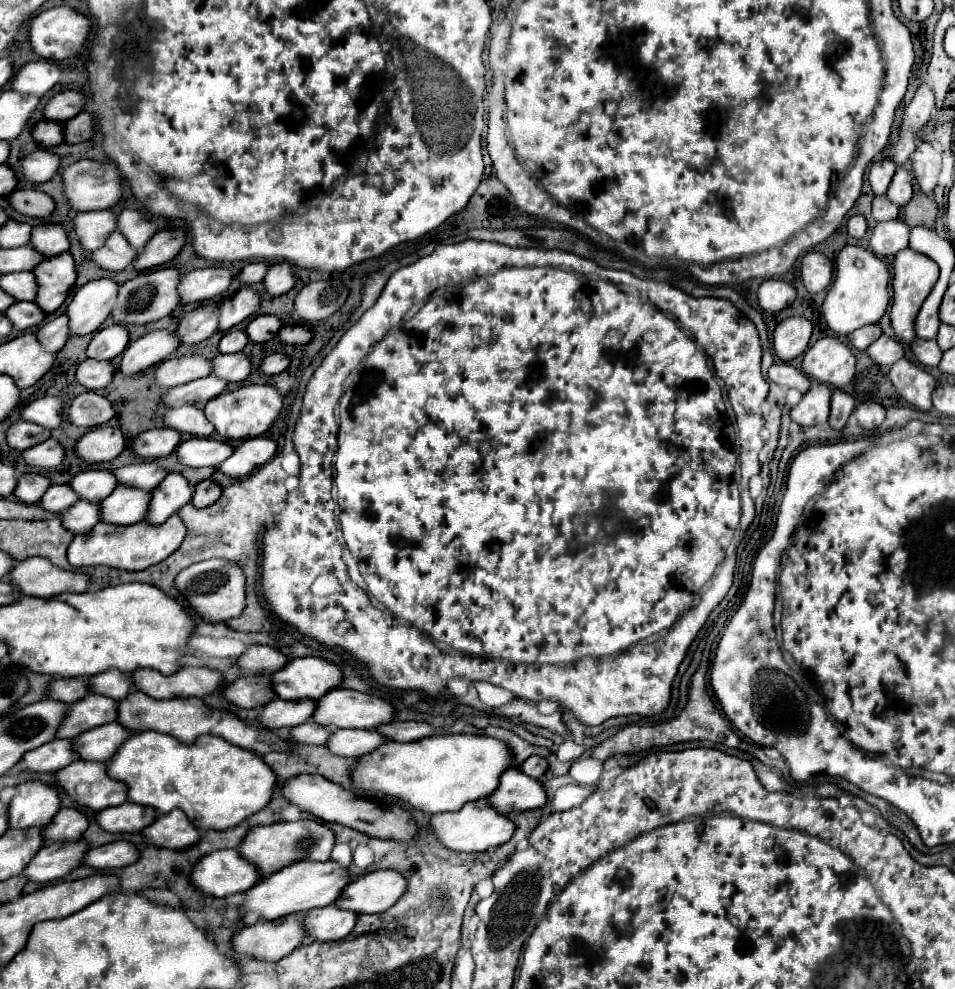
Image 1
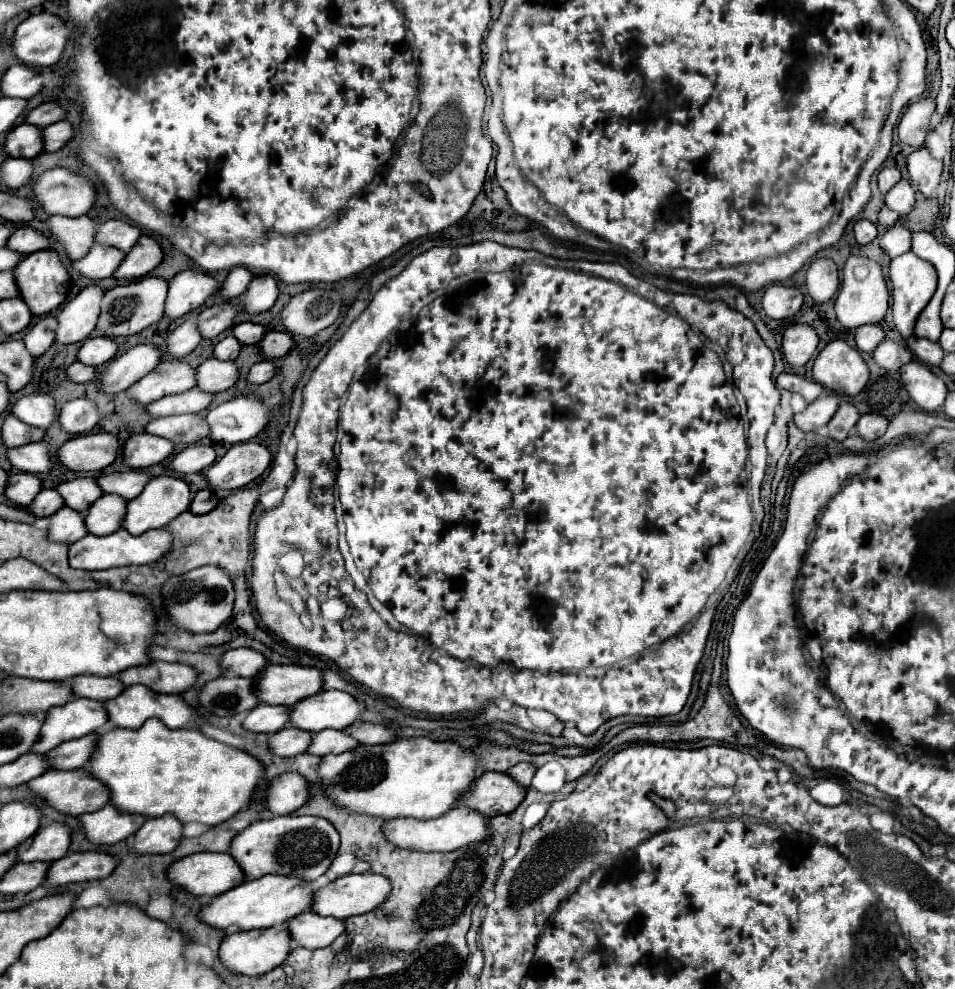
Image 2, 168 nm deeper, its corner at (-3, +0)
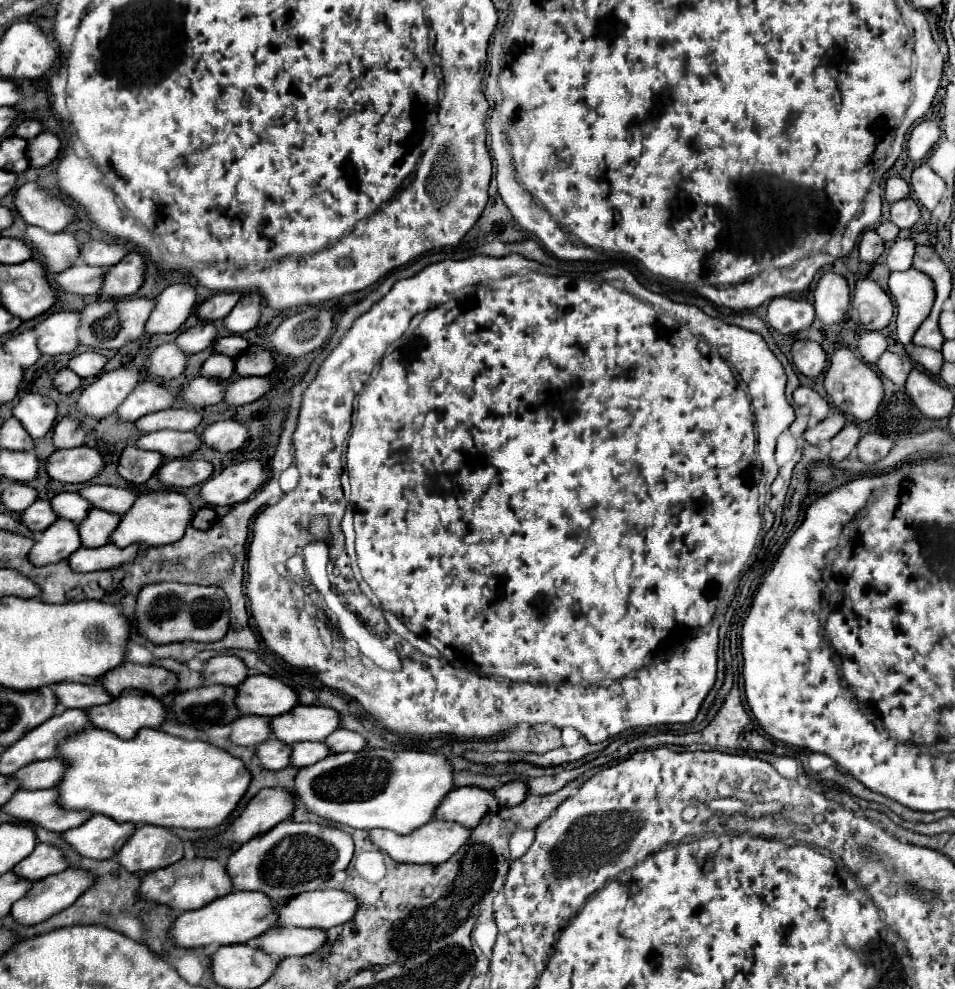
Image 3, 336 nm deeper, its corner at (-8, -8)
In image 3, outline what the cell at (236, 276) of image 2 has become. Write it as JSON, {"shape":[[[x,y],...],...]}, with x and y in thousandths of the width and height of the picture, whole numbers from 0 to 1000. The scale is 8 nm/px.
{"shape":[[[230,295],[230,297],[224,297],[222,301],[218,301],[216,305],[209,307],[207,311],[207,320],[216,326],[224,326],[224,324],[232,324],[237,322],[243,311],[247,309],[247,305],[251,303],[251,295]]]}

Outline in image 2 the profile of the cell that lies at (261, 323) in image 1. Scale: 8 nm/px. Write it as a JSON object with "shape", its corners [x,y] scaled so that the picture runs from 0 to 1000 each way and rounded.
{"shape":[[[254,326],[244,330],[242,340],[246,340],[254,350],[259,348],[269,348],[277,338],[277,332],[273,328],[265,328],[265,326]]]}

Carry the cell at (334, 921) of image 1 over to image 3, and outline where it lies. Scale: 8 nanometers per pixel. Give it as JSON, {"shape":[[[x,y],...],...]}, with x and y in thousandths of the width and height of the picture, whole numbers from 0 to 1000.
{"shape":[[[283,938],[276,942],[268,957],[289,969],[299,967],[323,967],[333,963],[343,952],[339,940],[329,938]]]}

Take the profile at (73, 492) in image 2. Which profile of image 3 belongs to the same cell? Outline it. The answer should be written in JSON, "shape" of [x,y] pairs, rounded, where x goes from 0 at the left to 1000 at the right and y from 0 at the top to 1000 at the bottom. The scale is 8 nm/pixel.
{"shape":[[[63,497],[54,504],[54,514],[63,524],[84,530],[84,526],[92,522],[96,510],[88,506],[88,502],[84,502],[82,497]]]}

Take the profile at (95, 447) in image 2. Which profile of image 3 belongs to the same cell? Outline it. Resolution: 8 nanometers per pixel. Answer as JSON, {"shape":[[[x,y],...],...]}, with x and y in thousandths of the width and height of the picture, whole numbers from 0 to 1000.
{"shape":[[[82,451],[75,455],[59,455],[48,467],[48,477],[61,487],[80,489],[101,483],[109,471],[109,461],[101,453]]]}

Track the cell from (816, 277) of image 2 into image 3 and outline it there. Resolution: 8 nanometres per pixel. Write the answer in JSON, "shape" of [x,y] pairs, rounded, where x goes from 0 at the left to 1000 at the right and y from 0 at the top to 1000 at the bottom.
{"shape":[[[863,275],[852,293],[854,320],[863,328],[880,326],[890,307],[890,293],[884,279],[875,275]]]}

